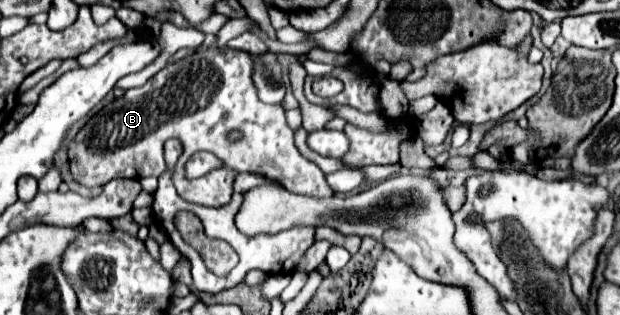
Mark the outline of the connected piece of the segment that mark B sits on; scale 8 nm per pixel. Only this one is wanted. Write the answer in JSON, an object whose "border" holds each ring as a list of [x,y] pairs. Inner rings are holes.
{"border":[[[208,48],[208,50],[200,50],[200,52],[196,52],[196,54],[192,54],[192,56],[184,58],[184,60],[180,60],[180,62],[168,64],[164,70],[160,70],[156,76],[152,76],[144,86],[126,90],[126,94],[124,94],[120,100],[114,100],[112,104],[104,106],[104,108],[102,108],[102,110],[100,110],[100,112],[98,112],[98,114],[96,114],[96,116],[94,116],[94,118],[92,118],[92,120],[82,128],[82,130],[80,130],[80,134],[74,138],[74,142],[72,142],[70,150],[68,150],[70,160],[72,160],[72,176],[74,176],[74,180],[80,182],[80,184],[84,184],[84,186],[88,186],[88,188],[94,188],[94,186],[104,186],[104,184],[108,184],[108,182],[114,180],[114,178],[144,178],[144,176],[160,176],[160,174],[164,172],[164,168],[166,168],[166,166],[164,166],[164,156],[162,156],[164,142],[166,142],[168,138],[178,138],[178,140],[182,140],[184,152],[182,152],[182,156],[180,156],[180,160],[178,160],[178,164],[176,164],[176,170],[174,170],[174,176],[172,176],[172,178],[174,178],[174,184],[176,184],[178,194],[188,202],[198,202],[198,204],[204,204],[204,206],[208,207],[219,207],[230,202],[233,194],[232,190],[230,190],[232,184],[228,182],[228,176],[220,172],[222,168],[228,170],[228,172],[238,172],[238,174],[242,174],[242,172],[252,172],[252,174],[266,176],[266,178],[270,178],[270,180],[276,180],[278,184],[282,184],[286,190],[290,190],[290,192],[294,192],[294,194],[318,196],[318,198],[334,196],[336,192],[328,186],[324,172],[322,172],[316,164],[312,164],[310,160],[306,160],[306,158],[298,152],[298,148],[294,146],[294,132],[292,132],[292,128],[290,128],[288,122],[286,122],[286,116],[284,116],[284,108],[282,108],[282,104],[264,104],[264,102],[260,102],[260,98],[258,98],[258,90],[256,90],[254,80],[252,80],[252,68],[254,68],[254,62],[252,62],[252,56],[250,56],[248,52],[232,50],[232,48]],[[232,130],[240,130],[244,136],[242,136],[238,142],[228,142],[226,136],[228,136],[228,132],[232,132]],[[202,150],[216,154],[216,158],[220,158],[224,166],[222,166],[222,168],[216,168],[216,170],[212,170],[212,172],[208,172],[208,174],[204,174],[204,176],[200,176],[200,178],[194,178],[194,180],[186,179],[186,162],[188,162],[196,152],[202,152]]]}

